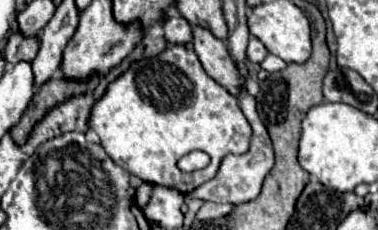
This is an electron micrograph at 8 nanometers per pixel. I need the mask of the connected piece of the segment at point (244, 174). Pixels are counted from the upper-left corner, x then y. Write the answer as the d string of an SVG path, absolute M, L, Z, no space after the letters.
M243 92L239 96L239 106L245 114L245 118L249 120L251 128L253 128L253 138L251 138L251 148L241 154L241 156L225 156L215 178L211 178L209 182L197 186L193 192L189 192L191 198L199 198L199 200L211 200L211 202L229 202L229 204L243 204L243 202L249 202L253 198L259 196L261 192L261 184L265 180L265 176L271 172L275 163L274 151L271 148L271 140L269 140L269 134L255 110L255 98L247 92Z

